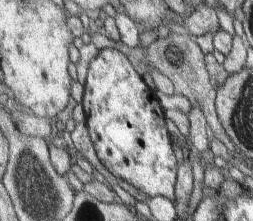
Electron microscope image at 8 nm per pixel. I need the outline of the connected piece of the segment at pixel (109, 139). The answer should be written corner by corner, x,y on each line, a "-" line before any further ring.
116,48
100,49
88,67
82,105
98,158
116,178
151,196
176,200
179,157
168,134
164,108
130,58

